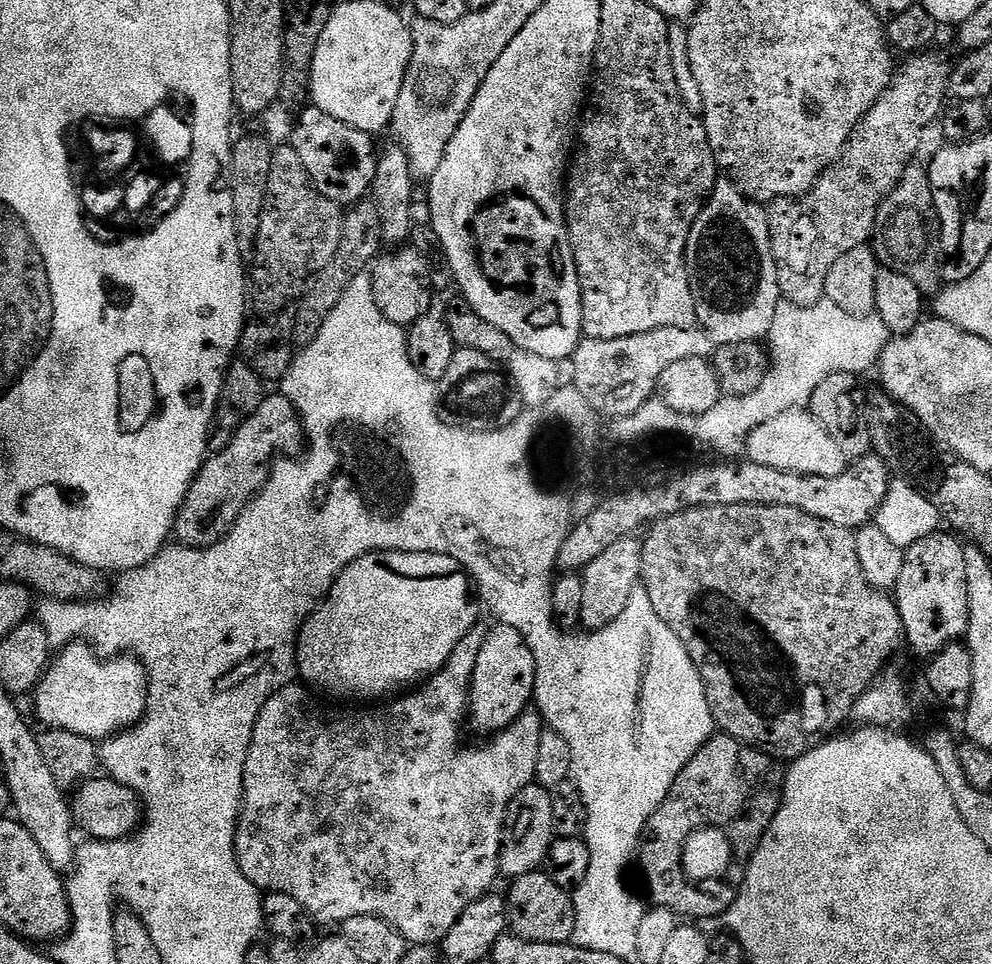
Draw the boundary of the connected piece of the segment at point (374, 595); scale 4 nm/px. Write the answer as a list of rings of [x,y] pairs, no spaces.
[[[370,552],[358,558],[336,579],[336,585],[332,587],[332,591],[324,597],[316,611],[304,621],[304,627],[301,628],[296,642],[298,676],[309,680],[314,687],[321,688],[324,692],[333,692],[336,696],[357,696],[360,700],[376,700],[387,692],[399,693],[409,686],[419,685],[435,676],[450,658],[450,654],[454,654],[454,646],[462,642],[462,638],[471,628],[477,627],[475,603],[477,604],[474,599],[474,588],[470,583],[468,573],[461,570],[456,561],[449,556],[434,556],[428,552]]]

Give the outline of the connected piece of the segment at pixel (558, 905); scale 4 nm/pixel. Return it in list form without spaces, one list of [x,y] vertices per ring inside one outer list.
[[[537,870],[511,881],[512,889],[506,892],[506,916],[510,928],[519,939],[533,944],[566,944],[571,941],[576,921],[572,910],[572,896],[559,888],[548,877],[547,871]]]

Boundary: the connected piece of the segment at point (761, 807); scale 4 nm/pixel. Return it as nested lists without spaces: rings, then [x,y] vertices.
[[[716,734],[708,743],[703,744],[696,757],[684,767],[682,774],[678,774],[668,799],[650,817],[644,828],[644,835],[640,838],[638,860],[640,856],[640,868],[644,871],[644,880],[648,883],[649,894],[652,895],[651,903],[657,908],[675,912],[677,917],[689,916],[692,919],[689,921],[692,922],[696,922],[699,916],[706,915],[712,908],[712,900],[703,892],[703,887],[693,886],[683,872],[683,862],[680,859],[683,856],[684,843],[692,832],[711,826],[726,830],[735,851],[739,855],[741,852],[744,858],[751,857],[780,808],[784,777],[781,765],[773,757],[750,748],[747,744],[741,744],[732,736]]]

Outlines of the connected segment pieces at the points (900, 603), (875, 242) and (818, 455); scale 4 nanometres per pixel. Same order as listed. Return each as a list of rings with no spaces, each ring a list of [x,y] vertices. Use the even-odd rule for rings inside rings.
[[[937,530],[908,547],[904,554],[902,574],[894,589],[896,609],[904,623],[907,647],[912,647],[923,658],[935,656],[947,644],[968,635],[965,545],[955,535],[952,537],[947,534],[952,535],[947,531]],[[938,622],[946,622],[946,626],[950,622],[950,626],[954,624],[954,628],[936,628]]]
[[[909,164],[898,186],[878,210],[870,247],[876,253],[877,261],[887,271],[910,278],[910,282],[916,284],[921,293],[929,294],[935,290],[936,283],[942,280],[942,253],[928,170],[924,166],[919,168],[918,164]]]
[[[799,410],[782,414],[769,424],[758,426],[746,437],[747,459],[753,464],[765,464],[774,470],[793,472],[798,476],[821,476],[827,480],[841,476],[846,467],[838,442],[812,416],[811,411]]]

